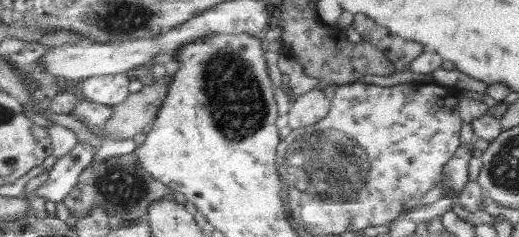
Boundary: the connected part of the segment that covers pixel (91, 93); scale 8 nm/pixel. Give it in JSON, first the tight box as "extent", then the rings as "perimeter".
{"extent":[80,73,131,108],"perimeter":[[[127,73],[92,76],[80,82],[80,88],[88,100],[111,108],[128,100],[131,75]]]}

